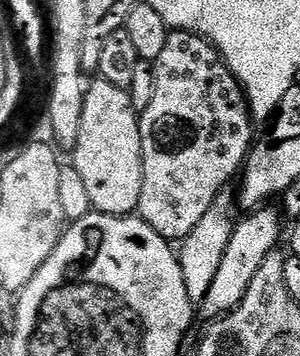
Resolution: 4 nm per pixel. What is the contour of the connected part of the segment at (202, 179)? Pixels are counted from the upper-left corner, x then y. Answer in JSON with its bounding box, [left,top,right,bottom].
[138,31,254,241]

